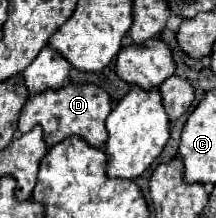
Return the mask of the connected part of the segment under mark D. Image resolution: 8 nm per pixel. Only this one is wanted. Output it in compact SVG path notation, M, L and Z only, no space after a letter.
M69 83L57 91L43 91L41 95L33 95L33 99L29 99L21 111L19 131L27 133L33 129L33 125L41 125L45 131L47 147L53 147L71 135L87 139L93 147L103 147L107 141L105 119L111 113L111 105L113 99L105 89L93 83Z

